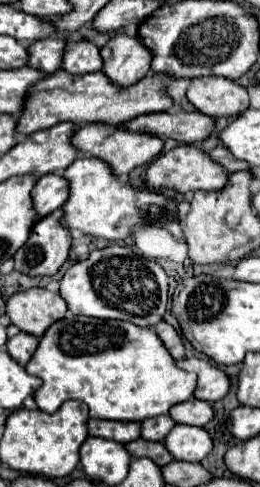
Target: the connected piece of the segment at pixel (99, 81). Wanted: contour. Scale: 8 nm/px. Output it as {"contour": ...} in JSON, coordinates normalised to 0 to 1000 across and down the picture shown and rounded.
{"contour":[[[254,146],[192,150],[177,154],[177,162],[162,162],[162,170],[138,170],[115,183],[115,203],[100,203],[100,228],[85,228],[85,236],[69,240],[69,273],[115,277],[146,265],[177,265],[238,248],[269,248],[292,261],[315,261],[323,253],[462,257],[531,236],[654,228],[669,207],[638,191],[638,162],[638,154],[600,150],[585,162],[562,158],[523,175],[446,179],[415,166],[415,158],[392,146],[331,154],[269,154]]]}

